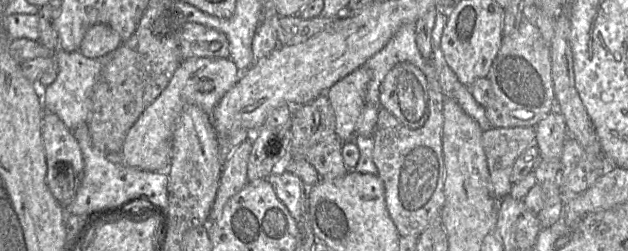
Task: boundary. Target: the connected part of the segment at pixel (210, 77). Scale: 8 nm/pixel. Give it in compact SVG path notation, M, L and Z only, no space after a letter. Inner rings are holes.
M230 58L183 60L165 90L128 131L121 149L123 163L145 171L167 172L173 155L175 123L184 106L196 105L210 116L215 106L237 83L240 76L241 72Z

